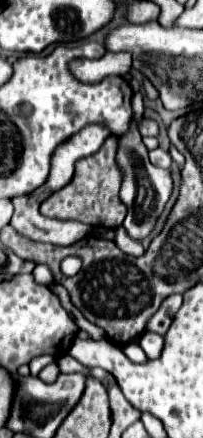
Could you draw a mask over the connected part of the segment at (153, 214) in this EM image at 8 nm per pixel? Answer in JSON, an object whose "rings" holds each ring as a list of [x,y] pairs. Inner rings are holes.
{"rings":[[[137,121],[131,123],[131,127],[123,133],[123,135],[117,135],[117,141],[119,141],[119,147],[117,147],[117,155],[115,155],[115,161],[117,161],[117,167],[121,169],[121,175],[123,175],[123,181],[121,181],[121,201],[127,205],[129,213],[123,221],[123,227],[127,229],[127,233],[133,237],[133,239],[141,239],[145,235],[151,233],[157,217],[161,215],[169,195],[171,195],[171,173],[167,169],[159,169],[155,167],[149,157],[147,157],[147,147],[143,145],[141,141],[141,135],[139,135],[139,129],[137,129]]]}

